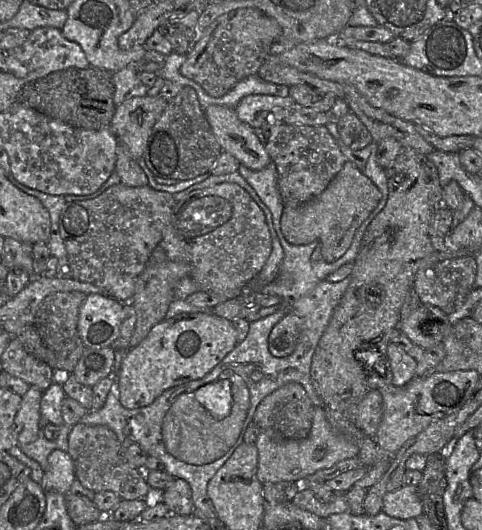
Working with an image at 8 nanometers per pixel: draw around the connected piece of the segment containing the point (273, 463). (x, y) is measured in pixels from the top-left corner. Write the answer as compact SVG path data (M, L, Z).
M314 406L312 428L306 438L274 440L265 431L260 430L255 444L258 449L257 476L262 484L280 481L302 482L319 470L330 468L340 461L358 455L357 445L332 429L321 406Z

